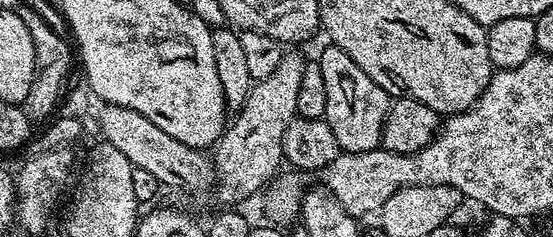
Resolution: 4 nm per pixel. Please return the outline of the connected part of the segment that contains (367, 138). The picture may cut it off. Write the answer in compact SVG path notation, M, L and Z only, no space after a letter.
M332 44L326 47L321 58L319 57L323 85L327 87L325 122L331 124L331 132L335 132L335 140L339 140L339 148L344 153L354 154L378 149L389 111L390 94L379 88L379 84L375 84L375 80L371 80L371 76L367 76L367 72L363 72L363 68L359 68L359 64L355 64L355 60L347 56L347 52Z

